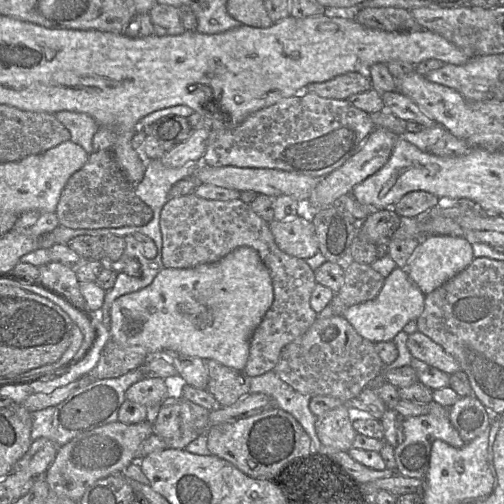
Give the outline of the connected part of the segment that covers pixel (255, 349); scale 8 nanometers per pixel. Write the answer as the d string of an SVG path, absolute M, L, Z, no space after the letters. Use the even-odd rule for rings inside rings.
M194 193L169 199L161 210L160 230L162 263L166 268L191 268L214 263L242 246L255 249L268 268L273 285L273 303L250 339L249 357L244 368L249 377L274 369L283 348L305 333L317 319L318 315L310 306L316 284L314 271L304 259L280 250L269 223L242 200L208 200Z

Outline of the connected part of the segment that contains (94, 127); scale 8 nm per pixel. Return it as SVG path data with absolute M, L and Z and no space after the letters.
M59 111L54 114L70 132L71 141L81 146L89 155L94 152L93 136L99 129L98 122L81 112Z

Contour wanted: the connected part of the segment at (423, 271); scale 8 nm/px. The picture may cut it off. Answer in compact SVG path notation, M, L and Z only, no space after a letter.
M425 235L406 268L409 278L426 296L463 271L474 259L471 243L458 236Z

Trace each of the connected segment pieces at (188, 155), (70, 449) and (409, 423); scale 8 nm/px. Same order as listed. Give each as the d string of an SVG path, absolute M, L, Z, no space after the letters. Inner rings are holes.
M209 126L192 129L190 136L183 143L165 152L160 159L162 164L168 168L178 168L188 162L202 162L210 130Z
M116 421L75 437L59 447L55 460L44 474L51 493L79 501L86 489L96 481L113 474L121 474L129 464L137 462L140 459L140 445L152 434L152 422L144 421L138 424L124 424Z
M426 414L405 417L402 423L405 438L394 448L394 454L397 470L405 477L419 479L426 477L434 440L442 440L455 448L465 445L448 415Z

